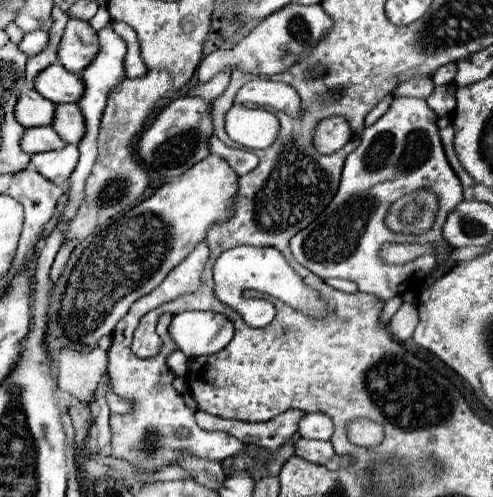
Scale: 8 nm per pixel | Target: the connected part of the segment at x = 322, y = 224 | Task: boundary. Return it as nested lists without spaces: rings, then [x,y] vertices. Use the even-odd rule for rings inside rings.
[[[394,96],[388,112],[364,128],[360,134],[360,146],[346,158],[342,180],[336,196],[314,220],[314,224],[300,230],[292,240],[290,248],[294,258],[320,278],[346,278],[358,284],[360,292],[374,294],[380,300],[388,300],[414,286],[420,286],[432,268],[436,268],[436,256],[420,256],[414,264],[390,266],[380,260],[380,250],[388,242],[414,242],[414,236],[394,234],[386,228],[384,218],[394,200],[414,192],[418,188],[432,188],[440,198],[440,210],[432,230],[426,234],[428,240],[420,244],[446,244],[442,226],[448,212],[464,200],[462,184],[448,164],[444,146],[436,126],[438,116],[428,108],[426,100]]]

